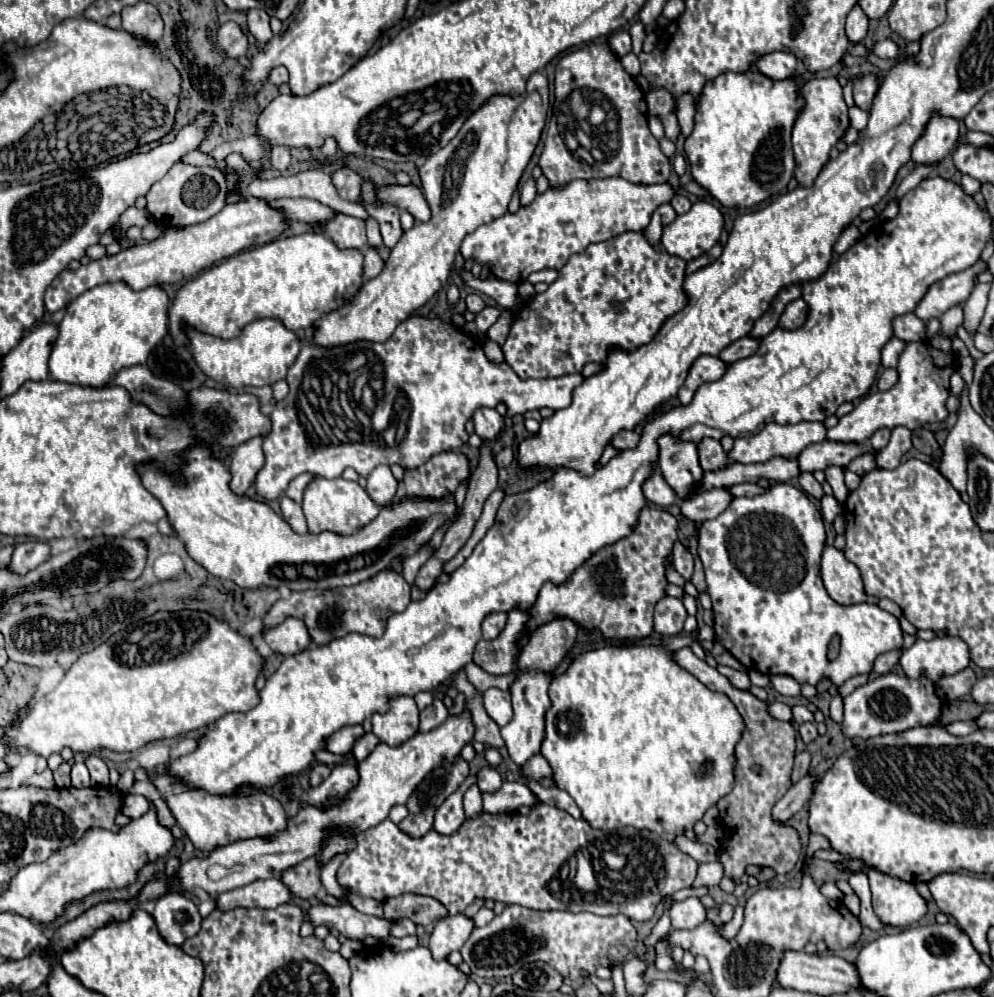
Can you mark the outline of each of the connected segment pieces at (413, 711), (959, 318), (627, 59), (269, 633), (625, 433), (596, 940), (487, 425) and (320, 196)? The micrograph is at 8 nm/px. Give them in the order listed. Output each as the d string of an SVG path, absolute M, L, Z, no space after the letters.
M411 696L389 698L389 710L375 712L371 724L373 724L373 734L381 742L389 746L399 746L417 732L419 724L417 704Z
M955 304L941 316L941 334L943 336L955 334L955 330L961 322L963 322L963 308L961 308L961 304Z
M631 52L631 54L625 54L623 58L621 58L621 62L623 62L623 68L631 74L631 76L639 76L641 74L641 66L639 66L639 58Z
M287 616L281 624L267 628L263 632L263 640L273 652L279 652L283 656L297 654L299 650L305 650L311 644L311 638L307 638L305 624L293 616Z
M621 430L619 434L615 434L615 438L611 440L611 446L615 446L617 450L633 450L637 448L641 440L639 432L629 432L629 430Z
M509 904L505 906L505 910L493 918L493 922L489 922L483 928L475 928L469 936L469 940L463 944L461 948L461 956L463 960L469 964L471 974L481 976L481 978L505 978L505 976L513 976L515 970L519 970L521 966L525 966L527 962L537 962L543 960L547 964L551 964L563 978L579 978L581 970L587 970L589 974L593 974L599 966L613 966L619 960L625 960L631 956L631 952L637 946L637 932L631 924L631 920L623 914L617 916L597 916L591 912L559 912L559 910L549 910L549 912L539 912L539 910L531 910L525 906L515 906Z
M479 408L473 414L475 434L483 440L495 438L503 430L503 416L493 408Z
M305 170L299 172L295 176L279 176L279 178L271 178L271 180L261 180L261 178L253 178L243 194L247 196L255 196L255 198L283 198L283 196L303 196L303 198L311 198L317 200L333 210L351 214L355 218L367 220L367 210L357 204L357 202L349 202L345 198L339 196L337 188L331 182L331 174L323 172L323 170Z

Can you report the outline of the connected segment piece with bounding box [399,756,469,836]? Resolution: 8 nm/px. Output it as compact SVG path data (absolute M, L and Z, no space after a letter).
M459 756L453 764L441 764L429 772L407 800L409 816L399 824L411 836L427 834L433 828L433 814L469 774L469 764Z

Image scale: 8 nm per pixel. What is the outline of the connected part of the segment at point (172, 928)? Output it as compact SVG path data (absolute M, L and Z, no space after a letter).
M165 894L155 902L153 920L167 944L181 946L201 930L201 914L193 900L183 894Z

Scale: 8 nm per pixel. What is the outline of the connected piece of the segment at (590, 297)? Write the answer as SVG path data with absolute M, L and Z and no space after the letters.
M623 232L607 242L587 246L585 252L569 258L559 270L559 278L543 294L537 294L519 308L509 338L503 344L505 362L521 378L557 378L581 372L587 362L603 362L611 346L633 350L651 342L665 320L689 302L683 290L685 266L685 260L651 246L643 232Z

